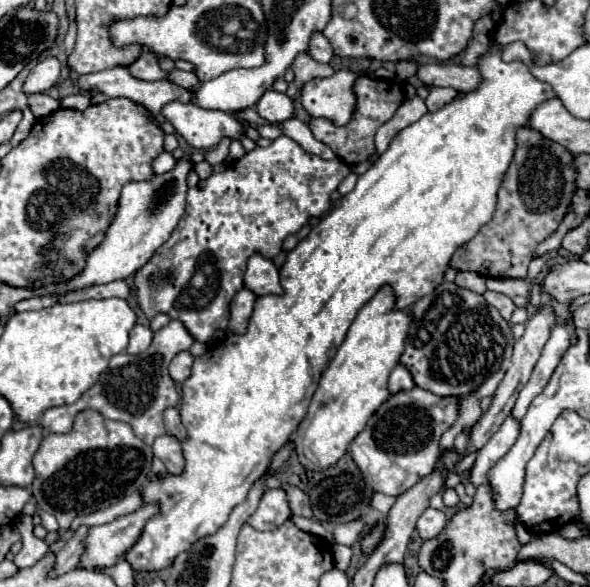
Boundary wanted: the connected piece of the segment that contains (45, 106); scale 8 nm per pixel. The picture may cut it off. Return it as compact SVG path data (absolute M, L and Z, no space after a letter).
M28 95L28 105L30 105L30 109L32 109L32 113L34 113L34 117L46 117L46 115L50 115L52 111L56 111L58 107L60 107L60 101L58 99L54 99L54 97L50 97L50 95Z

